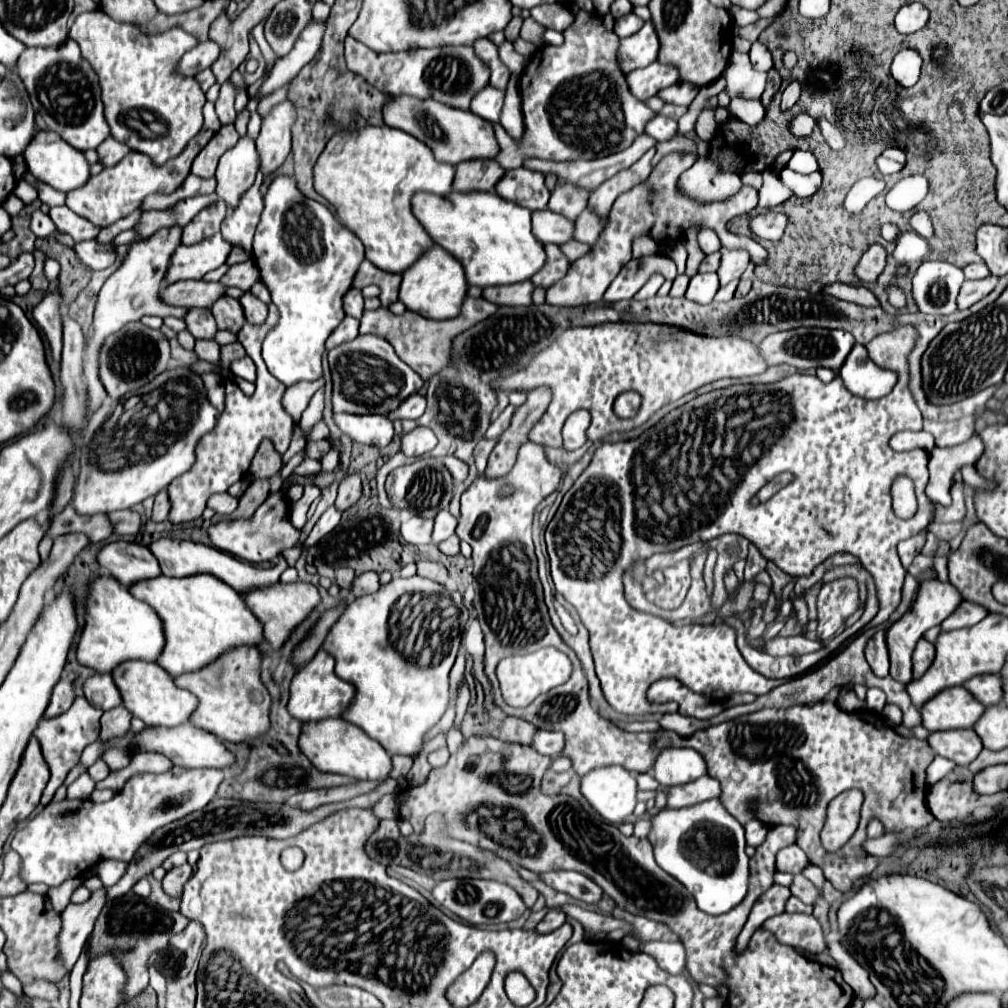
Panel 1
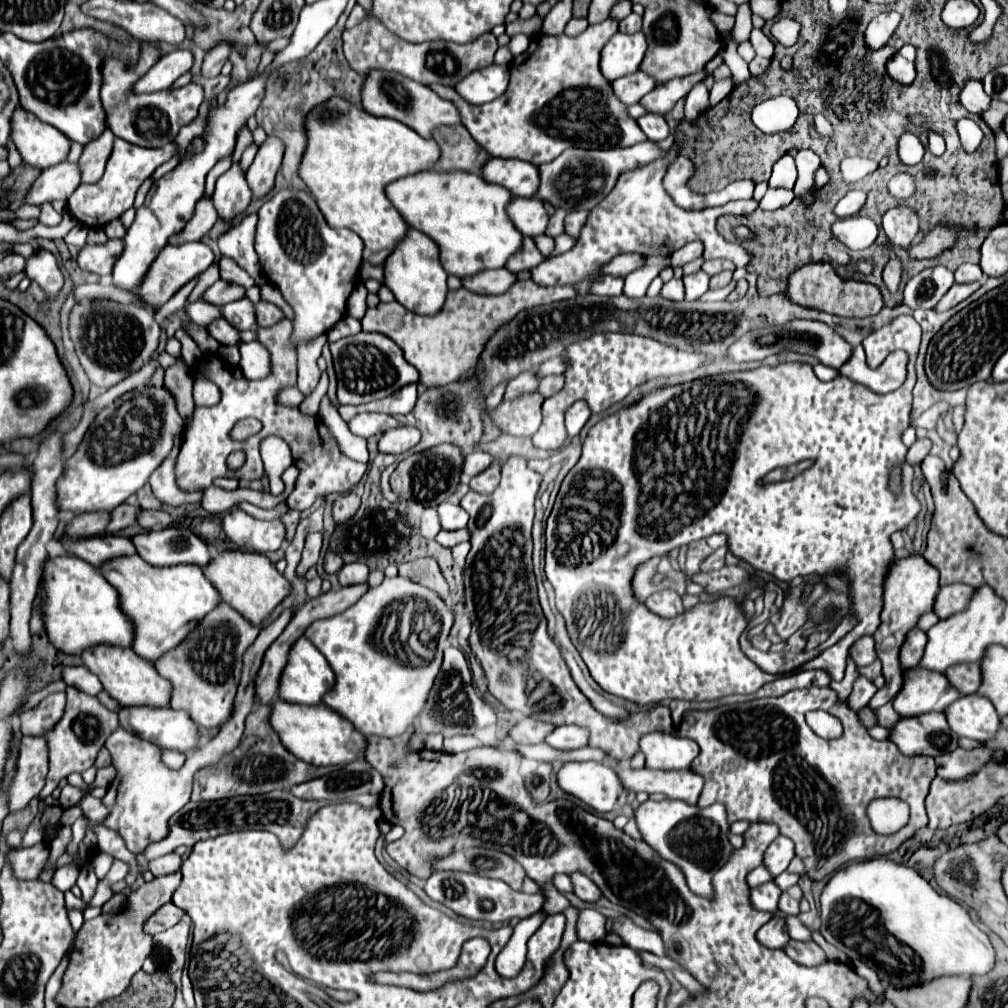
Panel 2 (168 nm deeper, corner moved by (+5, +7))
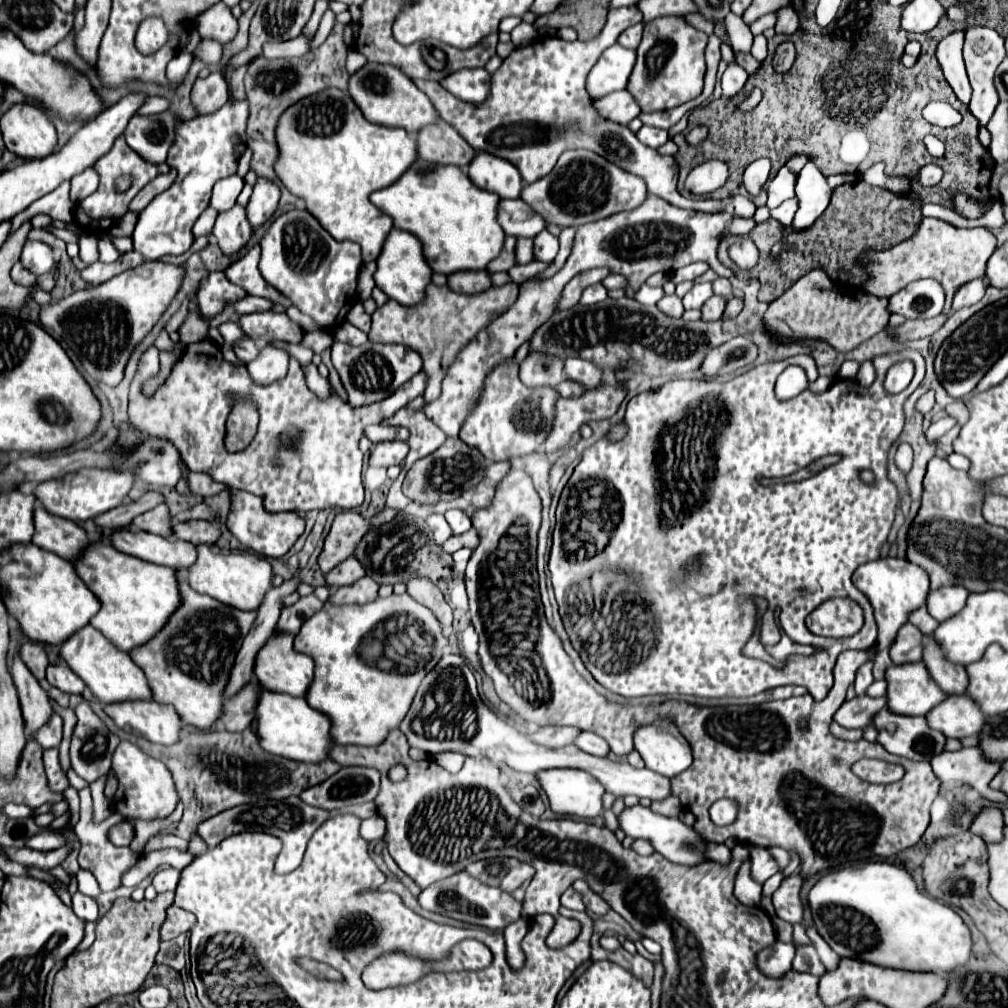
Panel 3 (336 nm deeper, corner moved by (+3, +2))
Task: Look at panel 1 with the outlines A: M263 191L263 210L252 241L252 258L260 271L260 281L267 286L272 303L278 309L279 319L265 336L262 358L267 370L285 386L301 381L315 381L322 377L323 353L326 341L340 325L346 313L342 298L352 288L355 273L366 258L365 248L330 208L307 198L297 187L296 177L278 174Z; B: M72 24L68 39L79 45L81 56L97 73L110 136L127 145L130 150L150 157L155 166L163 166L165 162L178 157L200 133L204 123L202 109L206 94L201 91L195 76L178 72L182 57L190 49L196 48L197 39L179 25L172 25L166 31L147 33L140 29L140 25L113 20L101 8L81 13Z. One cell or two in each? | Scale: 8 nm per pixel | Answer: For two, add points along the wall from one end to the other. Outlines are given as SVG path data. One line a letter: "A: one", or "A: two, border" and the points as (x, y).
A: one
B: one

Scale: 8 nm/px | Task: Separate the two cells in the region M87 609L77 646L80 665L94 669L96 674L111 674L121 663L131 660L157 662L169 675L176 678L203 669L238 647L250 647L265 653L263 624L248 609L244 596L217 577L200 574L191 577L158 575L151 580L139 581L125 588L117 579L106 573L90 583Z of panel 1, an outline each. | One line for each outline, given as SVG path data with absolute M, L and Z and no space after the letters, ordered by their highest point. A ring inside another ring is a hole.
M106 573L90 583L87 609L77 646L80 665L94 669L96 674L111 674L121 663L131 660L156 662L165 646L165 628L156 609L140 601L117 579Z
M162 574L151 580L139 581L136 585L132 585L129 591L134 597L156 609L158 617L161 617L166 642L156 662L174 678L203 669L224 656L224 653L229 653L238 647L254 648L262 653L266 651L261 621L253 614L252 609L248 609L244 596L215 576L200 574L178 578Z

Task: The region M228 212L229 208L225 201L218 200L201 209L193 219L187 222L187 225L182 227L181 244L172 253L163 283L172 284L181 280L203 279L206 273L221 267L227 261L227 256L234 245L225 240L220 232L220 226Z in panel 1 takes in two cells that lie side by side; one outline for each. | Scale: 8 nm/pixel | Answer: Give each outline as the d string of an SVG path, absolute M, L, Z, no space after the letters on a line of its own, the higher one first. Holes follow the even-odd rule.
M222 200L201 209L193 219L187 222L187 225L182 227L181 244L194 245L220 232L221 222L228 212L229 208Z
M221 232L194 245L179 244L172 253L163 283L203 279L206 273L221 267L227 261L232 247L234 245L225 240Z

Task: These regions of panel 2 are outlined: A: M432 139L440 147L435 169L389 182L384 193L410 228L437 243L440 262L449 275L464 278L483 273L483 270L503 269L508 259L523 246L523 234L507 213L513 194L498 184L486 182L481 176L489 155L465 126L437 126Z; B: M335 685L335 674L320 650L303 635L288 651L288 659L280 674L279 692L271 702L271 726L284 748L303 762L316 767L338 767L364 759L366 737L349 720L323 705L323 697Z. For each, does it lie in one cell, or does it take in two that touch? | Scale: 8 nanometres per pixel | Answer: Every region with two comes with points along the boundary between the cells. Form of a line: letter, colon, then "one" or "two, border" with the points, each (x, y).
A: two, border (434, 169), (445, 172), (451, 170), (470, 172), (472, 170), (480, 173)
B: two, border (277, 698), (292, 701), (295, 704), (321, 704)

